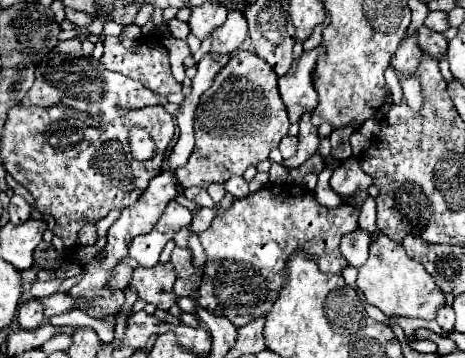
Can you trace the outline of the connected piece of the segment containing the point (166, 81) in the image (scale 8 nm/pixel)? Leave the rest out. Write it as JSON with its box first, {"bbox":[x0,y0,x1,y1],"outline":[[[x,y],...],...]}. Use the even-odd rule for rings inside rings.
{"bbox":[99,37,181,97],"outline":[[[105,37],[103,39],[103,47],[105,47],[105,53],[103,53],[103,57],[99,61],[101,61],[101,65],[105,69],[119,71],[119,73],[123,73],[129,79],[137,79],[147,89],[151,89],[153,93],[159,93],[163,97],[181,91],[181,83],[177,83],[173,79],[173,75],[171,75],[171,65],[169,65],[167,49],[161,43],[157,43],[157,41],[141,41],[141,45],[137,45],[133,49],[127,49],[127,47],[121,45],[119,37]]]}

